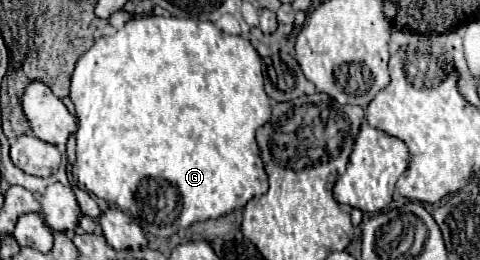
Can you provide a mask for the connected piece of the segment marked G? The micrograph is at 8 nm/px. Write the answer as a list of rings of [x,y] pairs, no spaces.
[[[145,17],[129,21],[123,29],[119,29],[111,37],[101,37],[93,43],[93,47],[77,61],[73,79],[71,79],[71,101],[77,109],[79,127],[76,136],[76,161],[74,173],[81,185],[97,197],[109,201],[111,205],[127,211],[137,221],[149,223],[149,233],[155,237],[171,237],[173,231],[187,229],[197,221],[217,219],[221,215],[231,213],[237,207],[245,207],[245,203],[253,197],[261,197],[267,189],[267,173],[263,169],[263,161],[259,159],[259,147],[255,141],[255,131],[265,125],[271,117],[269,97],[263,91],[263,73],[261,73],[261,57],[253,49],[253,45],[235,35],[227,35],[217,29],[211,21],[193,21],[193,19],[177,19],[177,17]]]

